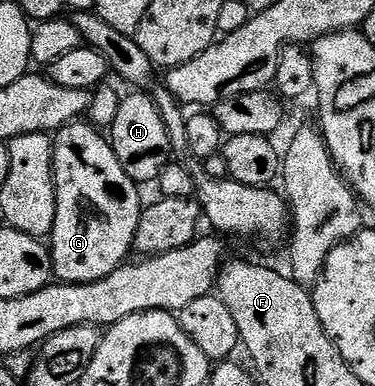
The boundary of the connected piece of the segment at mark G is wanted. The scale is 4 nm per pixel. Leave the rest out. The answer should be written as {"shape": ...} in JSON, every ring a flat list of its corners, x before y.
{"shape":[[73,122,55,133,52,141,52,177,56,183,56,217,50,237,54,276,61,284,89,284,106,278,129,259,142,207,139,190,122,170,109,137,91,122]]}

